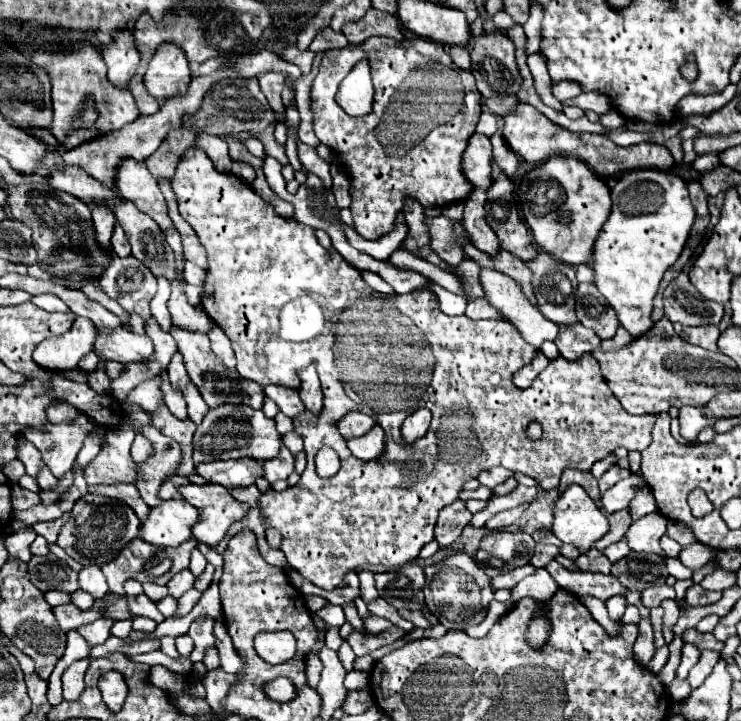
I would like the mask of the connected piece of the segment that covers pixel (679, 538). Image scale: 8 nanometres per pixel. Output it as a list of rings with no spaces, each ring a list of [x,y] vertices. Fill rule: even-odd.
[[[668,522],[668,530],[666,530],[666,534],[683,547],[696,542],[696,538],[692,536],[692,530],[688,530],[687,527],[684,527],[684,524],[674,524],[674,522]]]

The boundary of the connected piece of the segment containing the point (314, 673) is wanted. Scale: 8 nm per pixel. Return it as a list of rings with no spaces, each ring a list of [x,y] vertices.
[[[308,654],[306,658],[306,676],[308,676],[308,686],[316,688],[318,680],[320,680],[320,672],[322,672],[322,662],[316,654]]]

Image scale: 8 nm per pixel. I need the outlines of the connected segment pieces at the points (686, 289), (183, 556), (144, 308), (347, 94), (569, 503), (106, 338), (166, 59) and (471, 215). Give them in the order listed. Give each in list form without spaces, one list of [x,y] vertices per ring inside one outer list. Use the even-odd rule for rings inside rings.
[[[682,272],[666,290],[664,290],[664,316],[670,322],[682,326],[702,326],[718,324],[722,320],[724,308],[718,302],[706,300]]]
[[[140,538],[128,542],[112,562],[106,562],[106,564],[102,566],[102,572],[106,574],[106,580],[108,580],[108,586],[110,586],[108,592],[122,596],[122,586],[124,586],[124,582],[130,580],[130,578],[134,578],[134,580],[138,580],[138,582],[148,582],[148,580],[152,580],[152,582],[156,582],[156,584],[166,584],[174,574],[178,574],[180,570],[188,568],[190,552],[192,552],[192,548],[196,548],[196,546],[198,546],[198,542],[196,542],[194,538],[186,540],[186,542],[180,544],[178,548],[156,548],[156,546],[152,546],[152,544],[144,544]]]
[[[134,256],[114,258],[106,268],[100,286],[126,312],[136,312],[144,320],[152,316],[148,304],[156,294],[156,276]]]
[[[364,58],[342,80],[336,94],[336,102],[350,116],[366,116],[372,112],[372,96],[374,96],[374,86],[370,78],[370,66],[368,60]]]
[[[572,484],[554,504],[554,522],[550,530],[562,542],[574,544],[580,552],[588,552],[608,530],[608,520],[586,490]]]
[[[122,326],[114,328],[110,334],[96,334],[92,350],[102,360],[116,360],[122,364],[142,360],[152,356],[152,342],[148,336],[136,336]]]
[[[162,44],[154,52],[144,74],[144,84],[148,92],[158,100],[166,100],[186,92],[190,80],[192,72],[188,60],[184,56],[184,50],[176,44]]]
[[[474,188],[472,196],[464,202],[464,230],[466,230],[466,238],[484,254],[488,254],[490,258],[496,258],[500,252],[500,244],[496,234],[492,232],[492,228],[486,224],[486,210],[484,210],[484,202],[486,202],[486,192],[484,188]]]

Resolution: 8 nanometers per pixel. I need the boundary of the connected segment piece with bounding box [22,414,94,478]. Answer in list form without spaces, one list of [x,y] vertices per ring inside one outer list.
[[[80,414],[72,422],[52,424],[46,420],[40,428],[24,428],[22,436],[26,436],[26,440],[30,440],[40,450],[42,460],[48,464],[52,474],[60,478],[72,468],[76,454],[80,452],[82,442],[92,426],[94,422]]]

